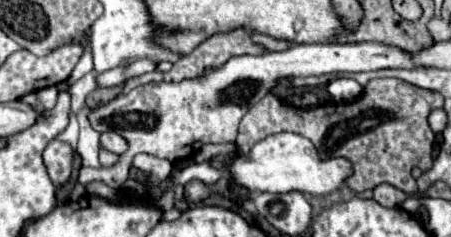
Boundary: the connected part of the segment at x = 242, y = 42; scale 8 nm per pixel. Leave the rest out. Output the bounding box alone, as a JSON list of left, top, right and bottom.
[125,29,255,93]

